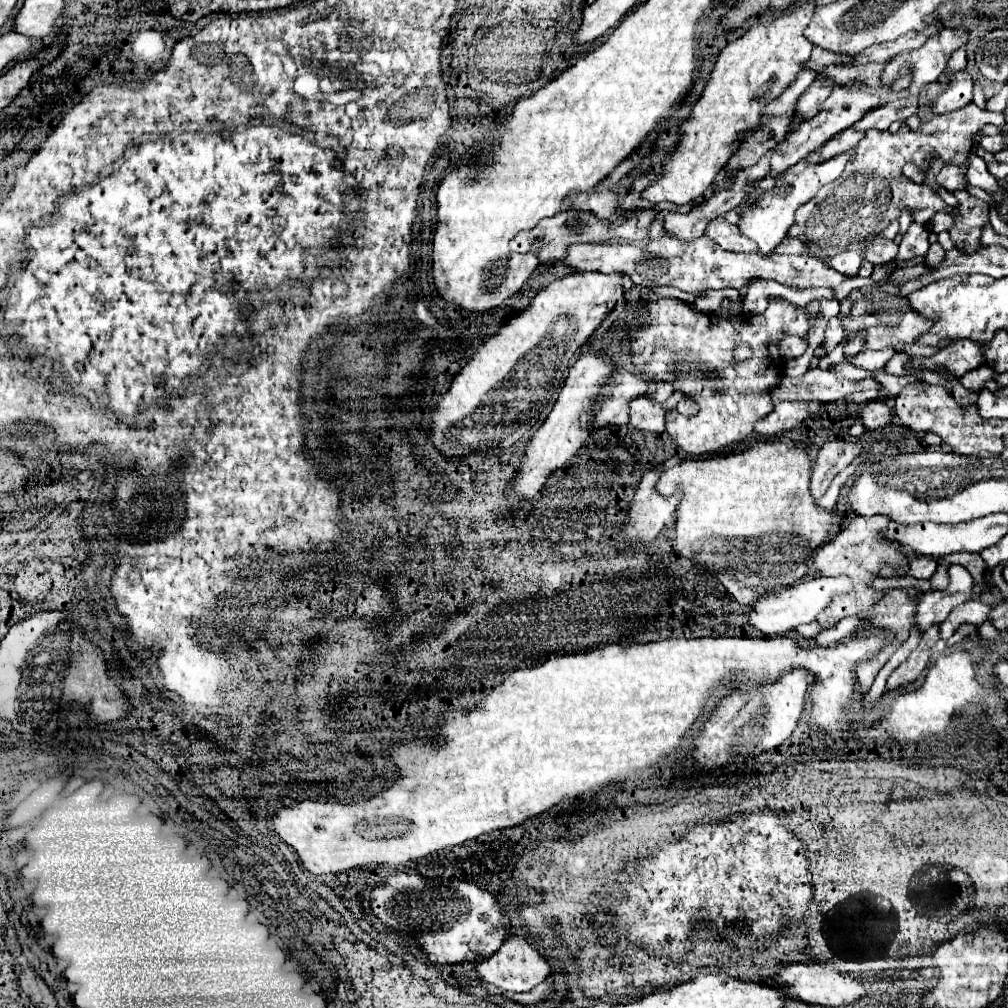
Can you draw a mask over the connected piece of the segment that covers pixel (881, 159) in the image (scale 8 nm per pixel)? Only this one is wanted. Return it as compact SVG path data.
M968 104L962 110L922 122L918 130L911 130L904 124L896 134L868 130L854 148L856 156L850 158L842 178L822 186L814 200L796 210L796 222L792 230L788 230L788 238L804 242L818 260L828 256L826 250L846 250L850 246L864 248L864 260L870 264L884 264L894 260L892 254L896 254L898 246L892 240L880 238L888 222L898 220L904 210L912 212L912 222L916 224L926 224L932 214L942 208L952 214L952 208L942 204L942 198L934 194L930 186L914 184L912 180L904 178L902 166L912 162L920 172L928 172L930 162L936 158L946 164L962 164L972 148L970 138L976 136L978 130L986 124L1002 126L1004 112L988 112L980 110L976 104Z

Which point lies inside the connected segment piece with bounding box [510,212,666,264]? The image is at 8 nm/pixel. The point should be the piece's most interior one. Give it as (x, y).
(557, 233)

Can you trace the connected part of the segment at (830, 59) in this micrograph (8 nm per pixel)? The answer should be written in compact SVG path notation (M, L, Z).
M814 48L812 50L812 58L808 58L808 62L804 64L804 68L812 68L816 72L820 72L822 68L830 66L830 64L846 64L850 62L852 58L850 56L840 56L840 54L834 54L834 52L828 52L824 48Z

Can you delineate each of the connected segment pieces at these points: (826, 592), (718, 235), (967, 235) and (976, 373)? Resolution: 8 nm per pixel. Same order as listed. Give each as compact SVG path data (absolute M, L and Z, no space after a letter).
M846 576L838 578L814 578L800 582L792 588L786 588L778 594L766 594L764 598L758 598L758 602L752 606L748 622L764 636L782 636L790 630L794 630L800 624L810 624L816 620L816 616L826 608L830 598L838 592L850 592L852 582Z
M724 216L712 220L708 224L708 232L706 232L718 246L722 246L724 250L730 252L758 252L756 250L756 242L740 236L738 226L730 224L724 220Z
M956 190L954 196L958 198L954 224L948 230L950 238L954 242L954 248L958 248L964 254L974 254L982 250L980 232L990 222L990 204L986 200L978 200L970 196L966 190Z
M980 366L980 368L972 370L972 372L968 372L966 376L962 376L962 386L978 392L982 388L982 384L988 382L994 376L996 376L996 372L990 366Z

